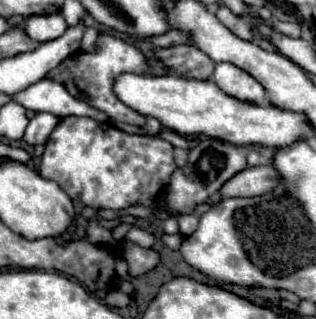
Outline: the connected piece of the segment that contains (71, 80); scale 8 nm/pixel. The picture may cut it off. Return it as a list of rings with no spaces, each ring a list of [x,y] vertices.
[[[99,34],[97,42],[95,42],[95,48],[91,52],[77,52],[73,56],[65,58],[57,68],[53,68],[53,70],[47,72],[47,78],[63,84],[71,96],[75,96],[75,98],[87,102],[89,106],[105,112],[111,120],[125,122],[125,124],[135,124],[135,126],[143,126],[147,118],[143,114],[135,112],[133,108],[125,106],[115,96],[113,84],[115,84],[115,78],[119,74],[125,74],[125,72],[147,74],[147,70],[149,70],[147,58],[145,58],[145,54],[135,44],[131,44],[127,40],[121,40],[117,36],[111,36],[111,34]]]

